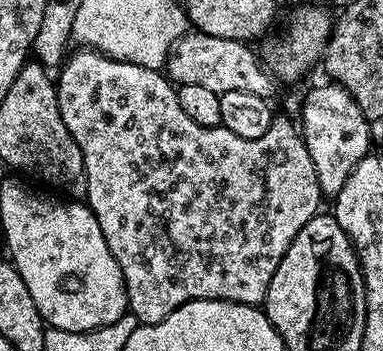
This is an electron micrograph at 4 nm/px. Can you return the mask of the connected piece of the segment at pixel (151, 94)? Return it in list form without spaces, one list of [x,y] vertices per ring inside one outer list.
[[[92,49],[75,51],[66,58],[59,71],[61,76],[58,74],[55,79],[59,113],[63,117],[63,125],[67,125],[71,137],[75,137],[75,145],[79,145],[83,153],[83,165],[87,173],[87,206],[99,221],[99,229],[103,229],[107,249],[111,249],[123,273],[125,292],[129,298],[128,310],[137,318],[138,324],[163,321],[168,315],[175,313],[175,309],[196,299],[226,299],[228,303],[264,304],[271,277],[275,277],[275,269],[279,269],[283,253],[287,253],[299,229],[303,229],[303,225],[307,225],[307,221],[311,221],[322,210],[323,196],[315,177],[315,165],[311,165],[311,153],[307,153],[307,145],[298,124],[294,120],[292,123],[289,119],[275,117],[263,137],[250,139],[239,137],[223,126],[195,125],[195,121],[191,121],[191,117],[187,117],[187,113],[183,113],[183,108],[179,106],[177,87],[161,71],[119,61]]]

